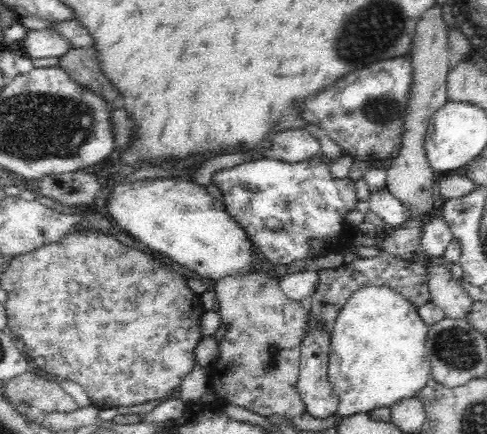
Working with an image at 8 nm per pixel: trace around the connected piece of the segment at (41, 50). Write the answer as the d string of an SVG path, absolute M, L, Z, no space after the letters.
M30 30L23 38L22 48L28 58L54 58L66 54L72 46L54 30Z

